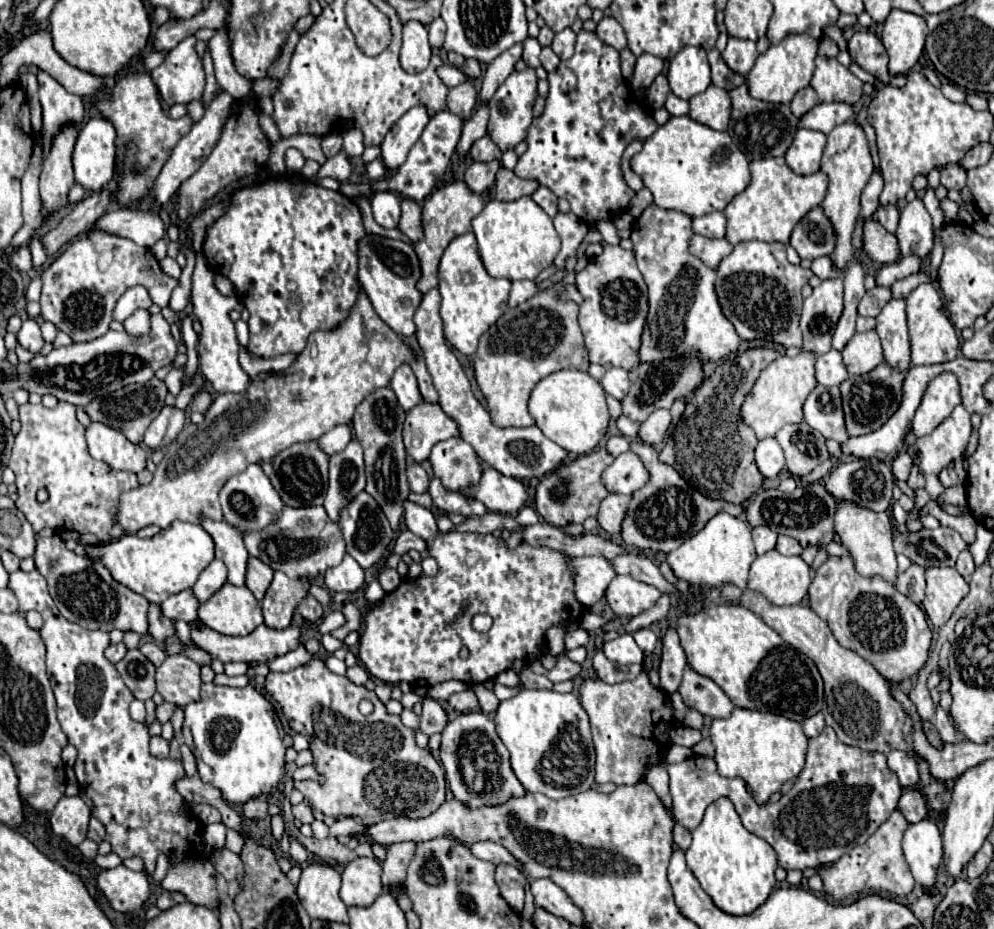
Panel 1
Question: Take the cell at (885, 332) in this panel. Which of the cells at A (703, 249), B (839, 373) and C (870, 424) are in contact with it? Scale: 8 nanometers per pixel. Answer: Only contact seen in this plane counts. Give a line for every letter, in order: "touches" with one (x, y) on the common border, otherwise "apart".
A: apart
B: apart
C: touches (894, 368)

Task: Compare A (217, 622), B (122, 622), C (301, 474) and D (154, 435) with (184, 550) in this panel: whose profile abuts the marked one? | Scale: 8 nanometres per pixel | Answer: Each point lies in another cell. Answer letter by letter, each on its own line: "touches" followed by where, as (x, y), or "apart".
A: apart
B: touches (122, 583)
C: apart
D: apart

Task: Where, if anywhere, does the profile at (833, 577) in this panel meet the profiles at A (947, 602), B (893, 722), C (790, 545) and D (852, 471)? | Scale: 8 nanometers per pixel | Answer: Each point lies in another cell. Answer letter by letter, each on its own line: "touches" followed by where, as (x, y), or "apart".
A: touches (926, 617)
B: touches (843, 645)
C: apart
D: apart

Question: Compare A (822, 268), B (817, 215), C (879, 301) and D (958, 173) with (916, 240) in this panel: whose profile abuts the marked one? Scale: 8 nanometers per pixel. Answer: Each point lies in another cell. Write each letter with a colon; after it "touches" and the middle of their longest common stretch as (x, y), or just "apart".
A: apart
B: apart
C: apart
D: apart

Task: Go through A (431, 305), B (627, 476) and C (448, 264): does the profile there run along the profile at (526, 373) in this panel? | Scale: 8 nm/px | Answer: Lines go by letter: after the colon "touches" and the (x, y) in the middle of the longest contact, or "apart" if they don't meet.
A: touches (504, 427)
B: apart
C: touches (485, 331)

